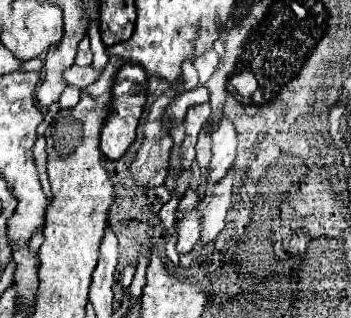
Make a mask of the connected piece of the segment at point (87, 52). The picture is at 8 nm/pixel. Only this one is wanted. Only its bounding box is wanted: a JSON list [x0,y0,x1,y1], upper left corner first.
[74,37,92,67]

